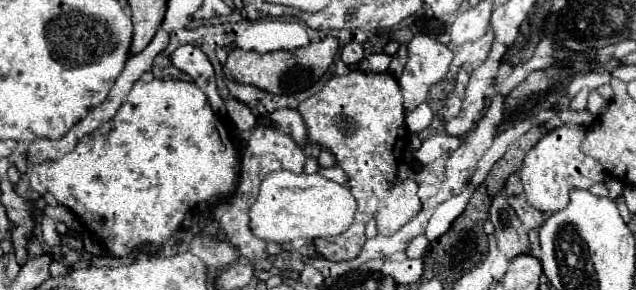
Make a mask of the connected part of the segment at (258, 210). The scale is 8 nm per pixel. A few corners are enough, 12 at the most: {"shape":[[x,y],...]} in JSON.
{"shape":[[278,170],[250,208],[268,242],[342,234],[348,186]]}

